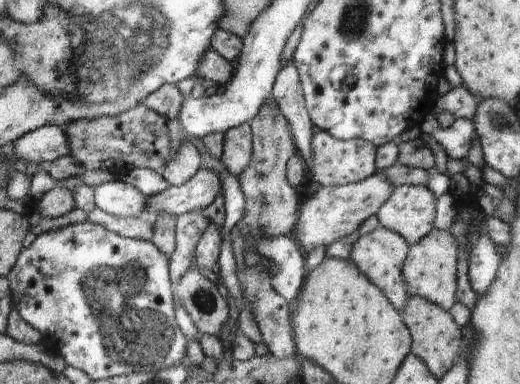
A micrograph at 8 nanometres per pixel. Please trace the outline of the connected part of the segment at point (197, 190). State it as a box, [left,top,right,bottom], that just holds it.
[148,168,222,217]

